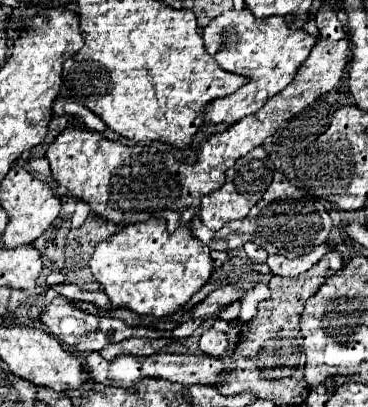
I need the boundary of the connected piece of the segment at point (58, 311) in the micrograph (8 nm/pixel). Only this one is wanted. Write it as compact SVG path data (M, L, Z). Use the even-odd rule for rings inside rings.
M55 297L41 313L39 313L39 321L47 327L47 333L51 333L53 337L57 337L61 343L77 349L77 351L83 351L83 353L91 353L91 351L101 351L105 345L109 343L119 343L119 341L125 341L125 339L131 339L131 337L149 337L149 339L159 339L159 337L165 337L165 339L173 339L173 341L183 341L187 337L193 335L193 331L207 321L207 317L203 319L189 319L181 325L177 325L175 329L171 331L161 331L161 329L155 329L155 327L145 327L145 325L125 325L121 319L115 319L115 317L105 317L105 315L91 315L87 313L85 309L77 307L73 301L65 299L65 297Z

